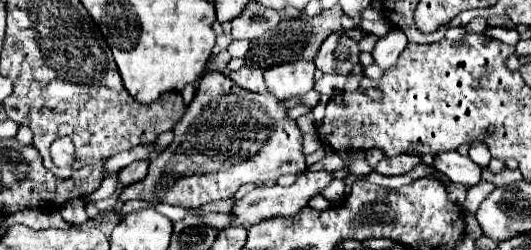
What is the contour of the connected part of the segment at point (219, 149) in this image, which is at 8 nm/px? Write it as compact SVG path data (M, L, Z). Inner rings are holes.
M207 72L201 76L197 94L189 104L185 116L173 128L175 140L155 158L151 160L149 174L125 186L119 192L115 214L121 216L121 208L129 200L157 202L157 204L173 204L183 208L199 208L207 202L233 198L235 192L247 182L276 182L283 174L301 174L305 172L305 156L301 154L301 130L293 120L287 120L285 108L273 94L255 94L249 90L241 90L229 76L219 72Z

